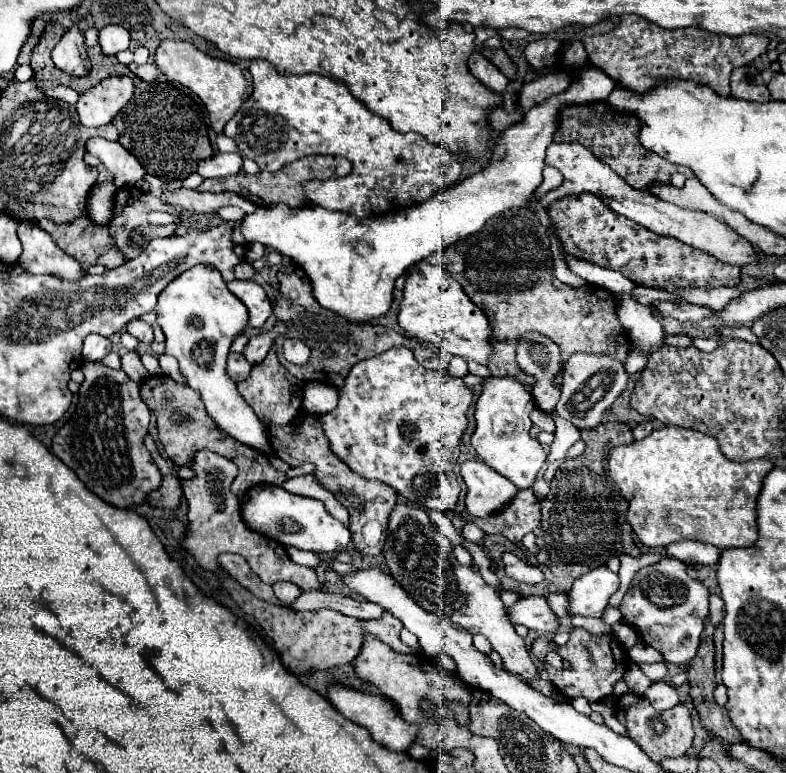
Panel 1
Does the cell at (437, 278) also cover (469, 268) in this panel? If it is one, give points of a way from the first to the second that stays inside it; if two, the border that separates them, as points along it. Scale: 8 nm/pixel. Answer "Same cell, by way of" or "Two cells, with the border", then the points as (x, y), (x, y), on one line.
Two cells, with the border (426, 260), (432, 263), (432, 265), (443, 267), (462, 286), (466, 295), (486, 314), (488, 321), (492, 324), (492, 336), (490, 337), (492, 345)

